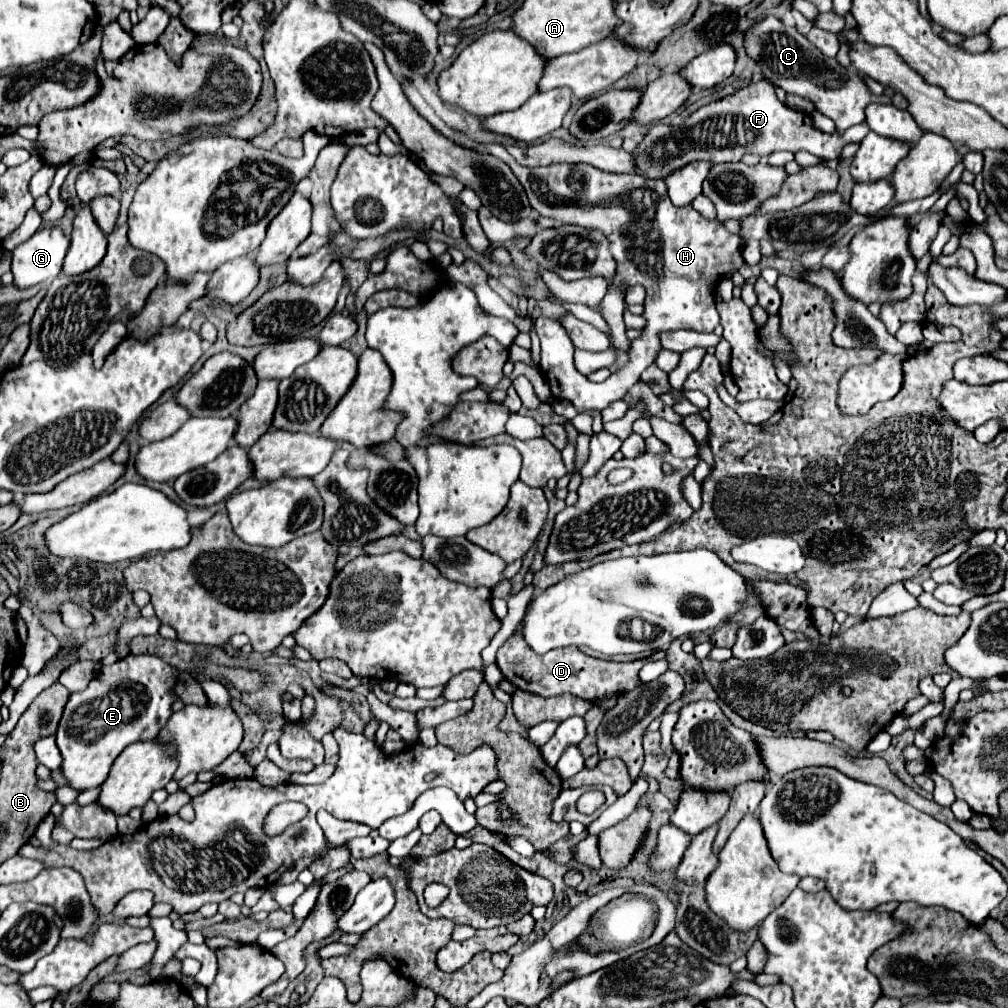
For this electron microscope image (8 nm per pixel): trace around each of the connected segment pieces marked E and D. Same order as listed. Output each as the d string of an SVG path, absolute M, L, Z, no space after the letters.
M128 654L126 658L122 658L110 666L104 666L92 678L92 682L88 684L86 690L70 694L70 700L64 708L64 714L62 714L58 732L56 732L56 744L58 744L62 758L64 758L62 772L68 780L68 784L78 790L100 786L108 778L108 772L112 768L112 760L116 760L116 756L126 746L130 746L138 740L156 738L158 732L162 730L162 726L172 716L172 704L176 702L174 684L178 680L178 676L180 676L180 672L158 656Z
M520 632L510 636L496 652L496 662L508 682L512 682L516 688L540 694L540 696L558 696L558 694L574 694L582 700L598 700L604 694L624 694L632 688L640 686L638 672L646 664L646 660L634 660L634 662L610 662L610 660L598 660L592 656L582 654L576 646L568 648L556 648L546 654L536 654L528 648Z

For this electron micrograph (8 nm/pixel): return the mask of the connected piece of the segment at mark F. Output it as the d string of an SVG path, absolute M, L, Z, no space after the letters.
M756 82L740 88L732 96L724 96L698 108L678 128L670 124L654 124L632 154L636 172L652 180L664 180L672 172L696 160L710 164L740 162L744 154L770 156L776 150L806 150L814 156L820 156L822 160L834 160L840 156L842 146L850 142L862 142L868 132L870 128L864 122L862 126L852 126L844 134L824 134L814 128L810 114L792 110L790 106L782 104L774 94L772 84Z

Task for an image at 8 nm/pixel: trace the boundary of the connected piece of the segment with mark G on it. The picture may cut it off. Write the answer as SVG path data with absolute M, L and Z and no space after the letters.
M58 226L36 230L26 242L12 250L12 274L20 288L50 282L62 272L70 238Z

